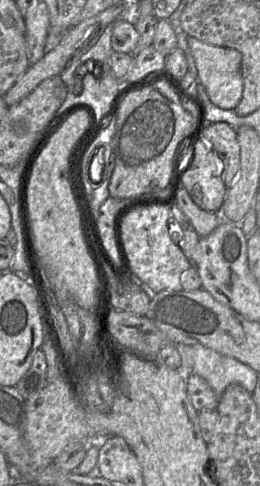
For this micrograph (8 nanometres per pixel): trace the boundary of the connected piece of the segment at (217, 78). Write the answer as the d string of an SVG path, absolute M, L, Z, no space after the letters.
M188 36L187 41L196 64L198 81L204 86L209 100L221 109L235 109L243 95L241 53L233 48L206 44L193 36Z

